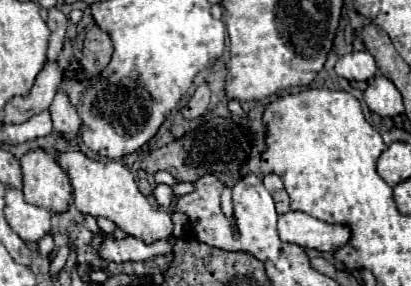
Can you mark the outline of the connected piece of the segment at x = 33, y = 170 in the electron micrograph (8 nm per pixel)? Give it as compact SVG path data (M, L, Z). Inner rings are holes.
M43 148L29 150L21 158L21 170L23 170L23 194L29 204L43 206L51 212L67 210L69 200L71 200L71 180L69 180L69 174L61 168L55 152L47 152Z

